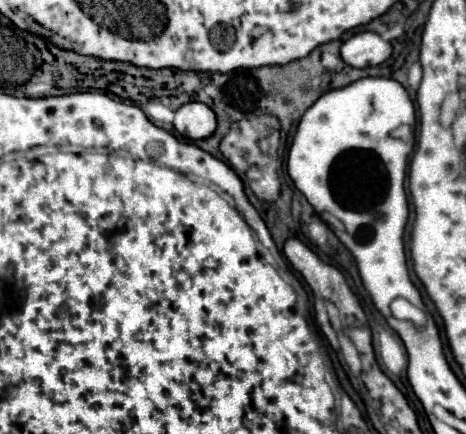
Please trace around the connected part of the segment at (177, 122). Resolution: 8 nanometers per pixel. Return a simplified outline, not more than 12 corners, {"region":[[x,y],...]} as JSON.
{"region":[[189,102],[175,112],[173,126],[185,138],[215,132],[217,118],[207,104]]}

